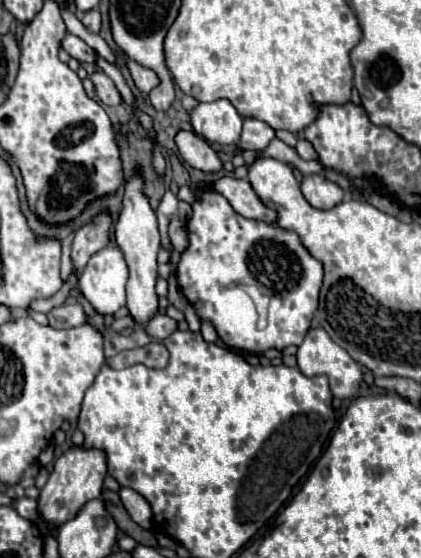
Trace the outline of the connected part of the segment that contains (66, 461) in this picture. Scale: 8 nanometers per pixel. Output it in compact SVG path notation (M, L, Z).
M75 447L67 453L63 453L55 461L49 479L37 497L39 519L35 523L41 529L41 533L47 535L51 529L63 525L65 521L71 521L87 501L97 499L101 495L101 489L103 489L105 473L107 473L105 453L99 449L87 449L85 451L81 447Z

